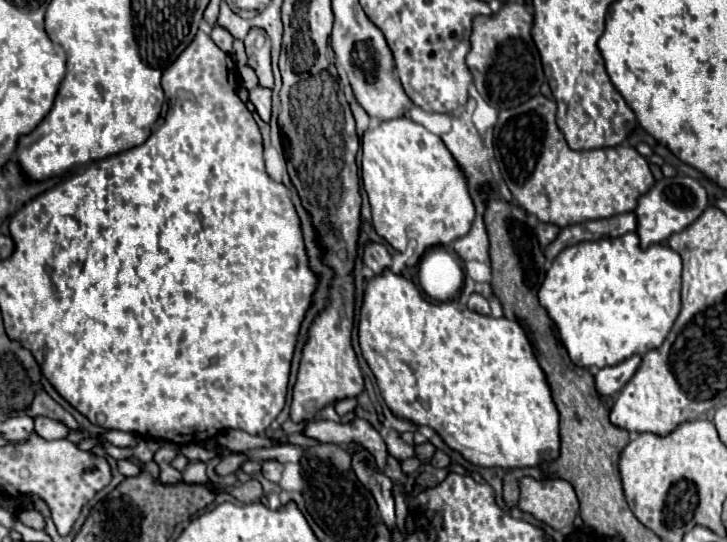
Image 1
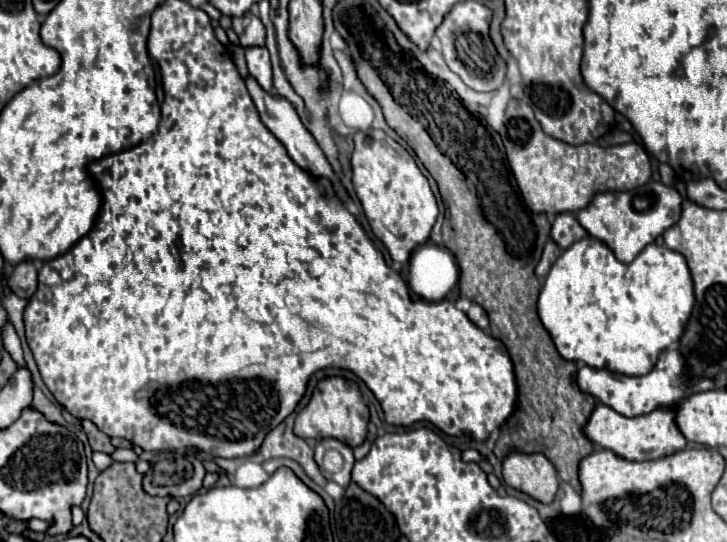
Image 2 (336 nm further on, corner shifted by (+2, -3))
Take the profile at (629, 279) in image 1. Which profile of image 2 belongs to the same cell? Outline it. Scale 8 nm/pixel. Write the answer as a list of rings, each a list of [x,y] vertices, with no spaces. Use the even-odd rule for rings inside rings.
[[[593,237],[579,239],[553,263],[539,293],[539,317],[553,337],[559,355],[567,361],[583,361],[589,367],[617,371],[623,375],[645,375],[657,363],[661,351],[679,341],[693,311],[695,293],[685,257],[655,243],[647,245],[633,263],[623,265]]]

